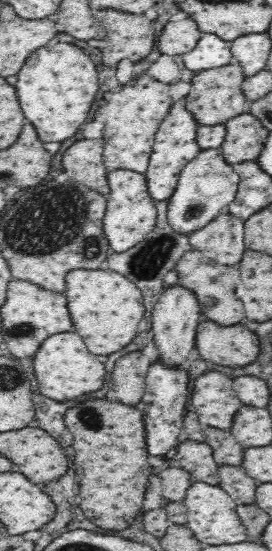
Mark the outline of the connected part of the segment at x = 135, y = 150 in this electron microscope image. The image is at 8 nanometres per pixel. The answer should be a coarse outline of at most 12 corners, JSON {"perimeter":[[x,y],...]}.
{"perimeter":[[147,73],[95,111],[105,167],[145,173],[173,89]]}

